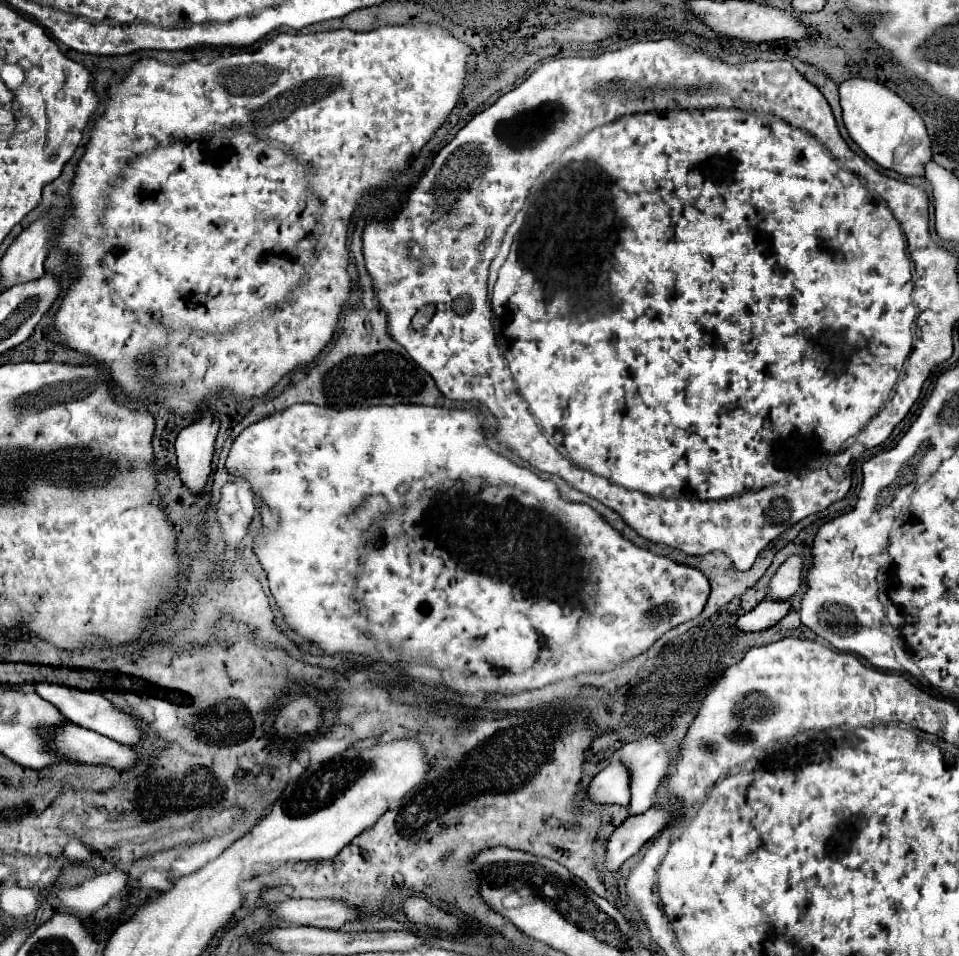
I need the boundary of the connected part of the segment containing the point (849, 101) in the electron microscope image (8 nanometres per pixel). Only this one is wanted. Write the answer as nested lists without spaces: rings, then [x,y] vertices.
[[[848,79],[840,85],[840,105],[850,137],[872,161],[904,177],[924,175],[924,165],[932,159],[932,139],[922,117],[902,97],[878,81]]]

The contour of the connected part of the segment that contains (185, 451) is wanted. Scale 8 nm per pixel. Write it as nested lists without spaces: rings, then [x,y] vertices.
[[[204,413],[196,425],[184,427],[176,439],[178,471],[184,487],[192,495],[200,495],[212,471],[214,441],[218,433],[218,419],[212,413]]]

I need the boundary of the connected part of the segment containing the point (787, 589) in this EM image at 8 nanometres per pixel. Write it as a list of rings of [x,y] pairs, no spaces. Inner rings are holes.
[[[798,555],[788,557],[770,581],[770,599],[776,599],[776,601],[790,599],[800,589],[802,567],[804,567],[804,561]]]

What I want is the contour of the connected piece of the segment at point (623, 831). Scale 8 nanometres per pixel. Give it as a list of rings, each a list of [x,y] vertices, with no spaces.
[[[648,809],[642,815],[628,817],[606,841],[604,867],[608,871],[618,871],[628,857],[632,857],[666,825],[668,817],[670,813],[666,809]]]

